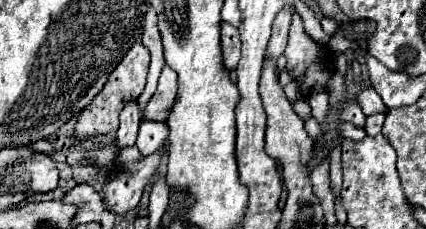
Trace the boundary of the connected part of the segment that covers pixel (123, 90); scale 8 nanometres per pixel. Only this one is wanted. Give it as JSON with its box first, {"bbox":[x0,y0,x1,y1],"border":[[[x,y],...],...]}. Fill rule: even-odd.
{"bbox":[75,43,149,137],"border":[[[135,43],[127,51],[127,55],[117,63],[117,67],[109,75],[107,83],[97,93],[97,97],[79,113],[79,119],[77,119],[77,125],[75,125],[75,135],[77,137],[89,137],[89,135],[115,133],[117,125],[119,125],[119,113],[121,113],[123,105],[141,95],[141,91],[145,87],[145,79],[147,79],[147,69],[149,69],[149,49],[141,43]]]}

